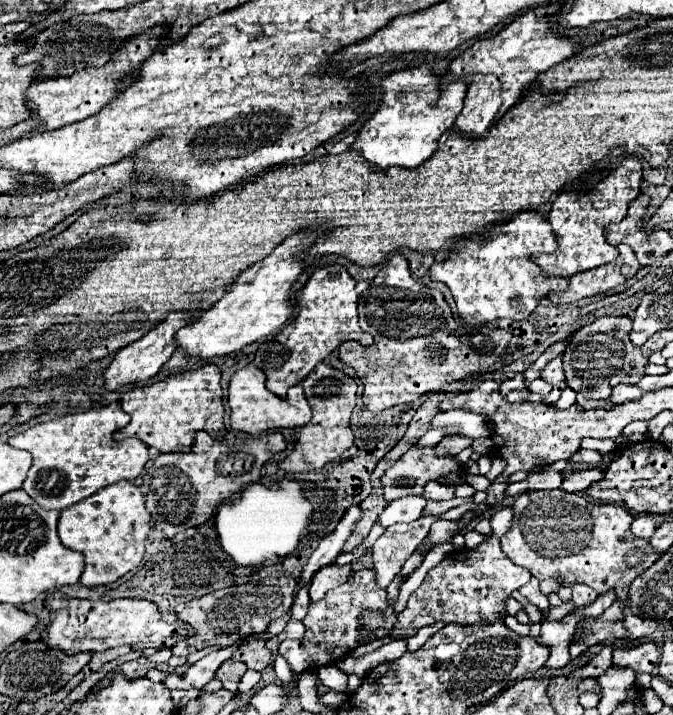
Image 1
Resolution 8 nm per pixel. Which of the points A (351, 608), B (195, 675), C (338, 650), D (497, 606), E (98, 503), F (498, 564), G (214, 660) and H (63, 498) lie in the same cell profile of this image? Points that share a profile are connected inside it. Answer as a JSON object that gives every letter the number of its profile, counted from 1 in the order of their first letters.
{"A":1,"B":2,"C":1,"D":3,"E":4,"F":3,"G":2,"H":5}

